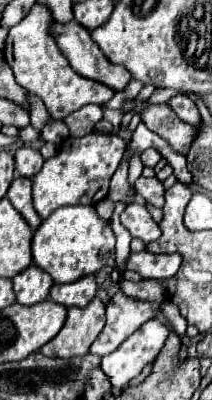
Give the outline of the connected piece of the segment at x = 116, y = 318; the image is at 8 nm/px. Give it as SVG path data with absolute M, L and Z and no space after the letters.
M116 293L106 305L106 325L98 339L92 343L90 353L104 357L118 349L118 345L130 337L142 323L150 321L158 311L160 303L140 301L124 293Z

